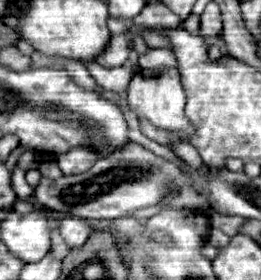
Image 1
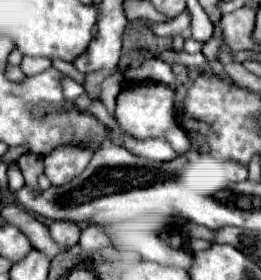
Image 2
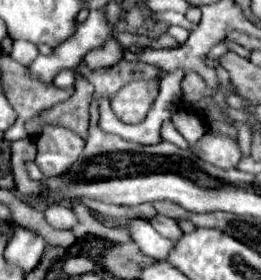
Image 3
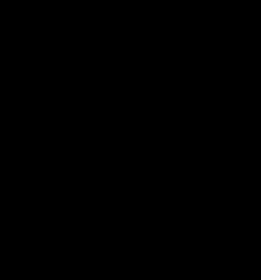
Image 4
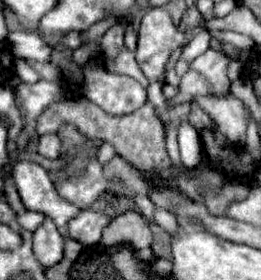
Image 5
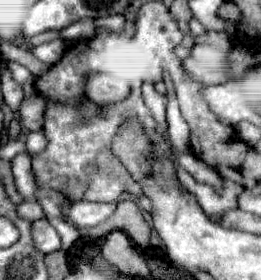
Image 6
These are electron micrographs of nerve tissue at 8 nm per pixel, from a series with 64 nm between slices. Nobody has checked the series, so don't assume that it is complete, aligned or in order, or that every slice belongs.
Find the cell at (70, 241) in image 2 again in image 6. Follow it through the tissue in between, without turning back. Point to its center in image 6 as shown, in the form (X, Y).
(83, 214)

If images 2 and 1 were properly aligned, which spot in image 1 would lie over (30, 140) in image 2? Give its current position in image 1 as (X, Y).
(46, 132)

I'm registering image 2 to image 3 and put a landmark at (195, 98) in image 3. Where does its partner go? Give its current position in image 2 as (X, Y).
(207, 111)

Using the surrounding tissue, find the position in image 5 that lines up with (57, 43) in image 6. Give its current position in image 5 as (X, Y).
(67, 50)

